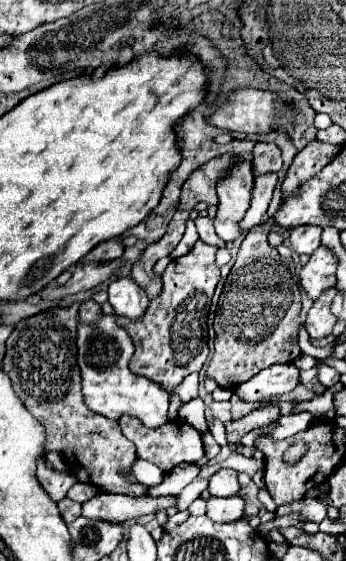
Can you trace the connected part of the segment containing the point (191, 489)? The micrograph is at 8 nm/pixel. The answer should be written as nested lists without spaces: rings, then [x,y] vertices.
[[[195,479],[193,483],[189,483],[181,493],[179,493],[179,501],[177,501],[177,511],[183,511],[189,507],[191,501],[195,501],[195,497],[199,497],[199,493],[207,487],[207,479]]]

